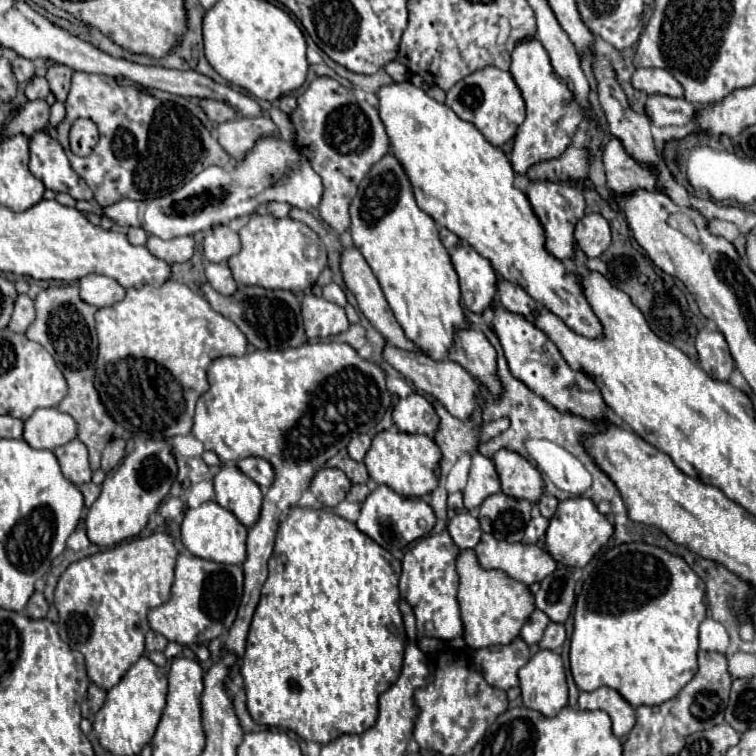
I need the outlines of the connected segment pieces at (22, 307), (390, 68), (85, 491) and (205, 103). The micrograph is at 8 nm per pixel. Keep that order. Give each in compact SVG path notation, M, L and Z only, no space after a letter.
M18 295L8 327L16 333L26 333L32 321L34 321L34 301L28 295Z
M398 61L388 63L388 65L386 65L386 73L388 73L394 81L406 81L406 79L408 79L408 69L406 69L402 63L398 63Z
M92 481L80 485L78 489L80 489L80 493L84 495L84 503L86 503L86 507L90 507L90 505L96 501L96 497L100 495L100 485L96 485L96 483L92 483Z
M200 99L200 109L208 115L210 121L222 123L228 119L236 117L236 111L230 109L224 101L214 101L214 99Z

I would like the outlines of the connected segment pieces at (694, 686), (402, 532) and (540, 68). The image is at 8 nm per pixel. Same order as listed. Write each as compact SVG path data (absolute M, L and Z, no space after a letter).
M700 651L698 653L698 673L694 679L676 695L672 707L670 701L656 705L656 707L641 707L641 725L657 737L661 738L679 752L682 745L690 733L696 731L706 731L714 725L724 723L724 711L726 711L726 701L730 693L730 683L732 677L726 669L726 657L722 653L710 653L710 651Z
M378 485L370 491L366 501L362 503L362 515L356 521L358 529L382 545L386 551L406 549L412 541L428 535L436 523L436 515L432 507L422 497L404 497L398 495L388 485Z
M526 39L514 49L510 75L514 77L526 103L526 119L516 131L510 163L518 175L524 175L532 165L556 159L566 151L578 131L578 125L584 121L584 109L574 101L574 95L564 79L554 73L550 57L538 39Z

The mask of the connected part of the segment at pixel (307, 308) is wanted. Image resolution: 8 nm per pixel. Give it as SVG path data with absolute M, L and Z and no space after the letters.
M308 293L302 297L300 305L308 339L324 339L330 335L344 333L350 327L344 309L338 307L336 303L326 301L324 297Z

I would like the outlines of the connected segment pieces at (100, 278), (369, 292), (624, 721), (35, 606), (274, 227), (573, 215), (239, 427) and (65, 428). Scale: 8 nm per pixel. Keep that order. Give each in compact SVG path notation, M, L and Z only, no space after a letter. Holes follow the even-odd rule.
M92 273L92 275L86 275L80 279L80 297L82 297L82 301L86 301L90 305L108 307L108 305L122 301L124 295L126 295L126 289L110 277Z
M350 247L350 249L344 249L344 251L342 251L342 255L340 255L340 269L342 269L342 277L344 277L346 287L354 293L354 297L356 297L356 301L358 301L360 311L362 311L362 313L366 315L366 319L384 335L384 339L386 339L390 345L394 345L394 347L408 349L408 351L416 351L416 353L418 353L418 349L404 337L404 331L402 331L402 327L396 323L396 319L394 319L394 315L392 315L392 311L390 311L390 307L388 307L388 301L384 299L384 293L382 293L382 289L380 289L380 285L378 285L374 273L372 273L372 269L368 267L366 259L362 257L362 253L360 253L356 247Z
M598 687L596 691L582 691L578 699L580 709L602 709L610 715L612 719L612 731L616 737L626 737L630 729L636 723L636 711L634 707L616 691L610 687Z
M36 591L32 597L30 597L30 601L28 601L28 605L26 605L26 609L22 611L26 617L32 617L32 619L42 619L42 617L46 617L46 613L48 613L48 603L46 603L46 599L44 599L44 595L40 593L40 591Z
M252 215L240 229L242 249L228 259L236 283L256 285L264 289L288 289L294 295L302 295L310 289L322 269L326 267L326 247L322 239L304 223L290 217L278 219L274 215ZM318 239L318 247L316 247ZM318 253L318 257L316 257Z
M530 181L526 187L526 197L530 201L530 207L534 209L536 217L540 219L544 227L544 245L550 255L556 259L572 259L574 257L574 225L584 215L584 197L578 187L566 185L566 183L554 183L554 181Z
M304 343L300 347L290 347L284 351L262 351L256 349L242 357L218 357L208 367L210 389L198 399L194 413L192 435L202 441L206 451L214 451L220 461L240 461L242 457L262 457L274 467L274 483L262 501L262 511L254 527L248 529L246 539L246 561L244 561L244 595L238 607L238 617L226 637L222 653L236 653L238 663L232 667L232 675L238 673L240 657L244 655L244 645L248 637L248 627L254 609L260 601L260 589L268 577L268 559L272 555L274 537L278 523L286 509L300 501L302 491L308 489L314 473L326 465L340 449L348 445L350 439L368 433L382 419L390 407L390 393L386 389L384 371L372 363L358 357L358 353L346 343Z
M36 409L24 423L24 441L34 449L56 449L76 439L76 421L58 409Z

